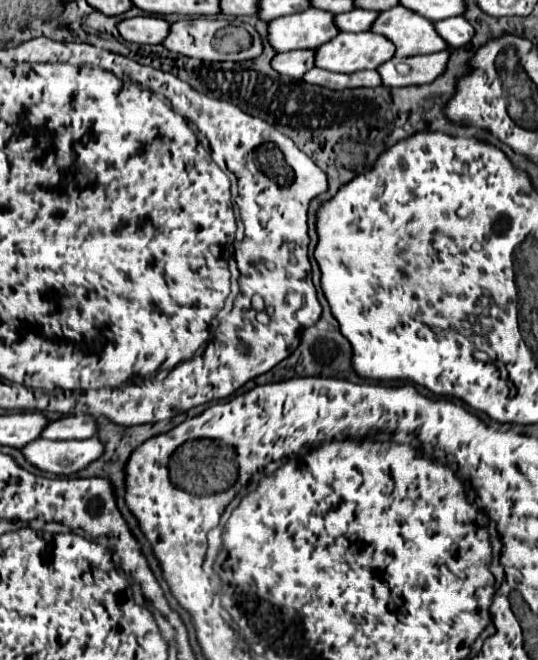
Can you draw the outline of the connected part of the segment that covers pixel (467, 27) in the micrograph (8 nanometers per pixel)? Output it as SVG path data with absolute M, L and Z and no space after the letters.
M463 16L445 18L443 22L437 22L433 26L435 26L435 32L439 32L439 36L449 42L451 48L465 46L473 38L473 34L475 34L473 26Z

